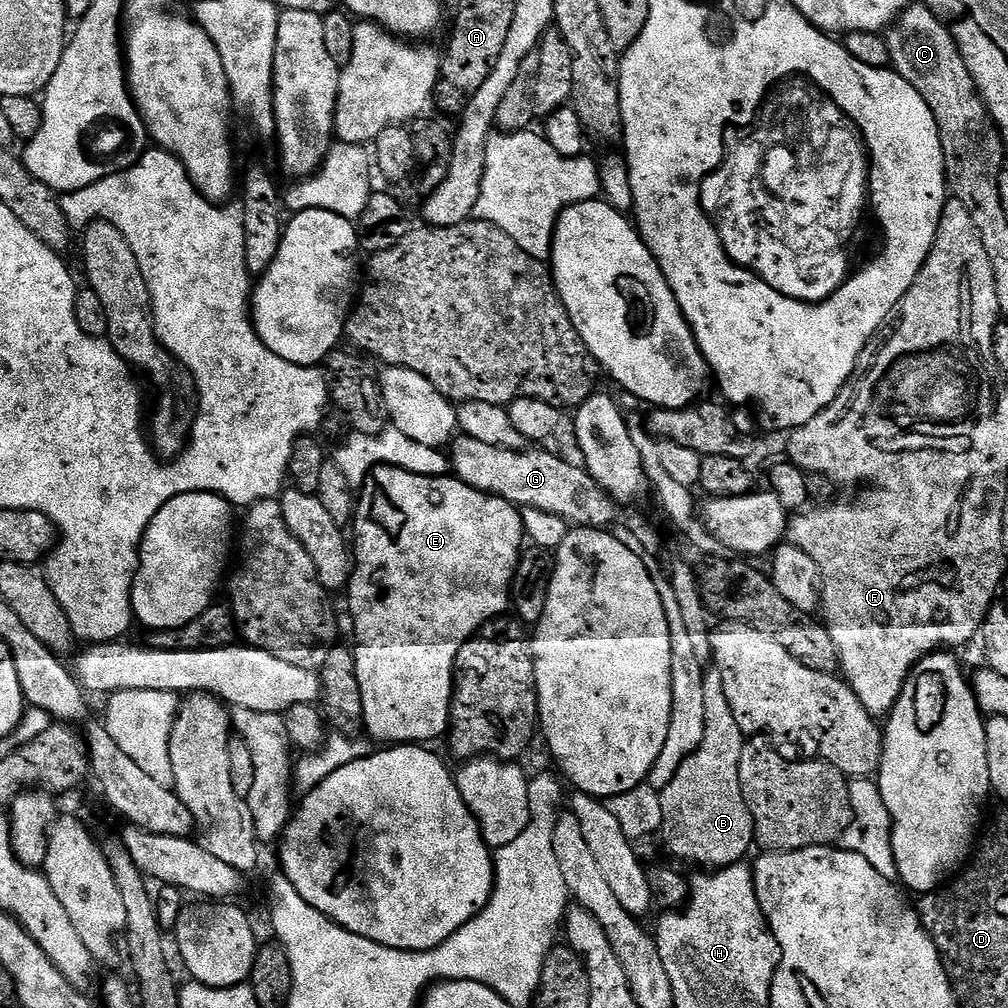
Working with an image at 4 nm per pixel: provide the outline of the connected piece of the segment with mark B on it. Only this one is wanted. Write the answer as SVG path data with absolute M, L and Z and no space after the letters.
M715 670L704 673L704 705L706 706L706 730L698 750L690 754L678 766L678 774L670 778L665 788L659 789L662 808L662 824L659 835L664 836L664 844L680 860L688 864L701 864L701 869L715 870L731 864L739 864L745 859L756 838L756 823L742 798L742 786L738 778L738 762L742 758L742 746L746 739L744 731L734 722L734 710L726 702L726 690L722 686L722 674Z

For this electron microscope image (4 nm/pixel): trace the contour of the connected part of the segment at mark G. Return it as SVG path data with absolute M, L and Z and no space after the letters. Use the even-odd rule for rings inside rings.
M460 434L450 445L450 468L456 479L466 486L502 498L521 509L546 510L546 514L554 514L572 526L611 529L617 523L617 501L602 486L598 486L598 482L594 482L587 468L579 463L571 464L540 448L543 447L506 450L502 446L489 446L487 442L478 442L478 438Z

